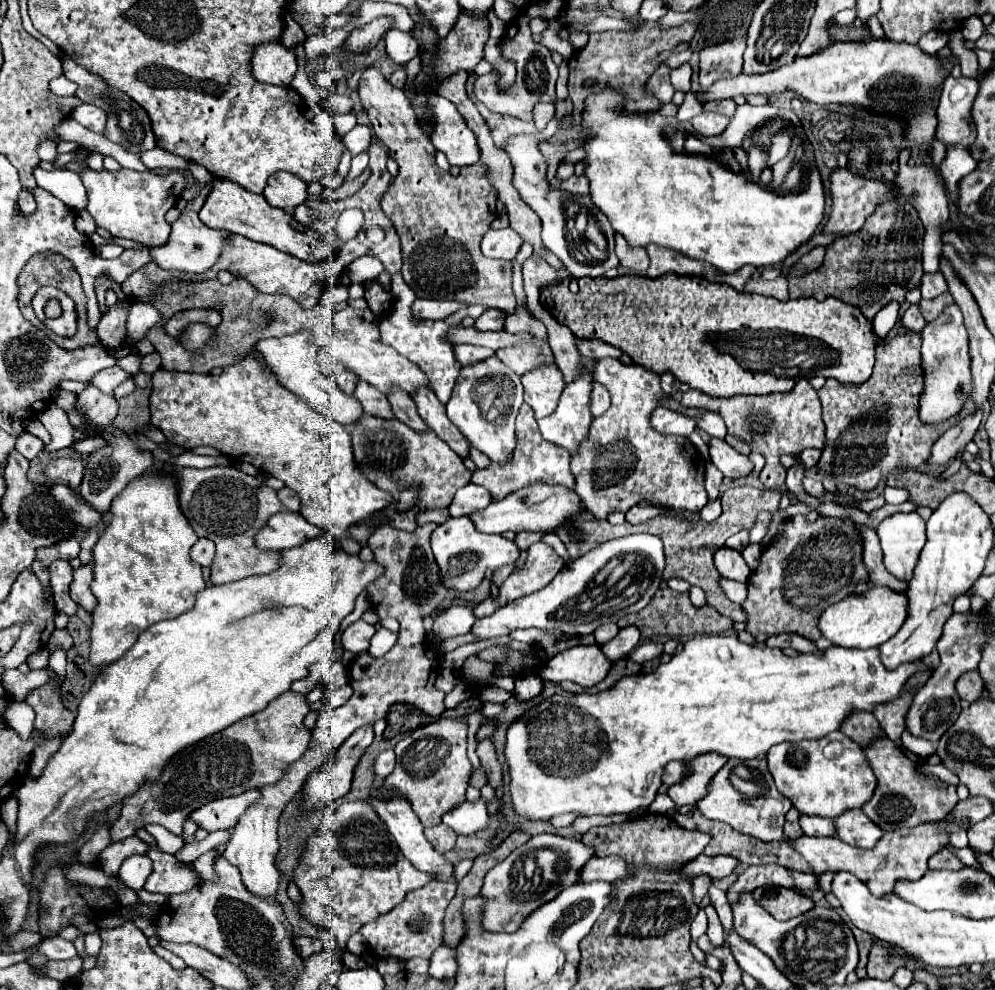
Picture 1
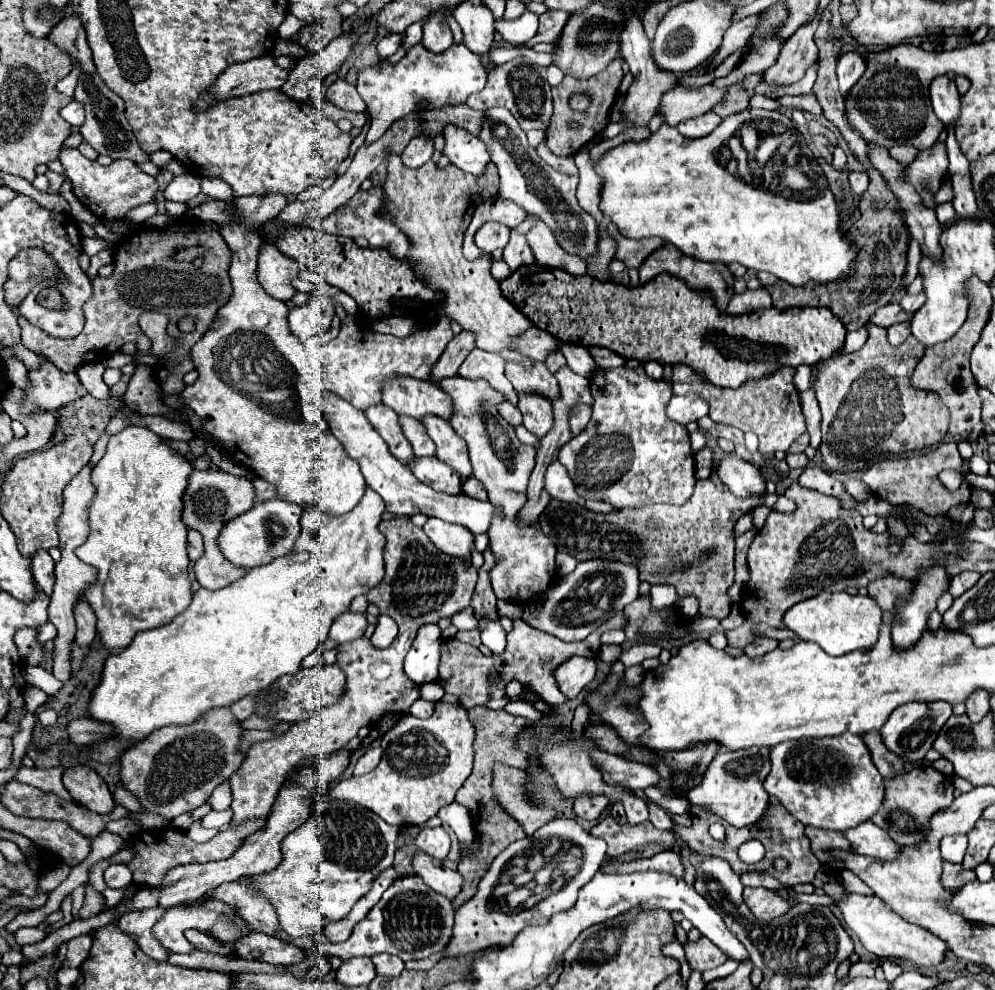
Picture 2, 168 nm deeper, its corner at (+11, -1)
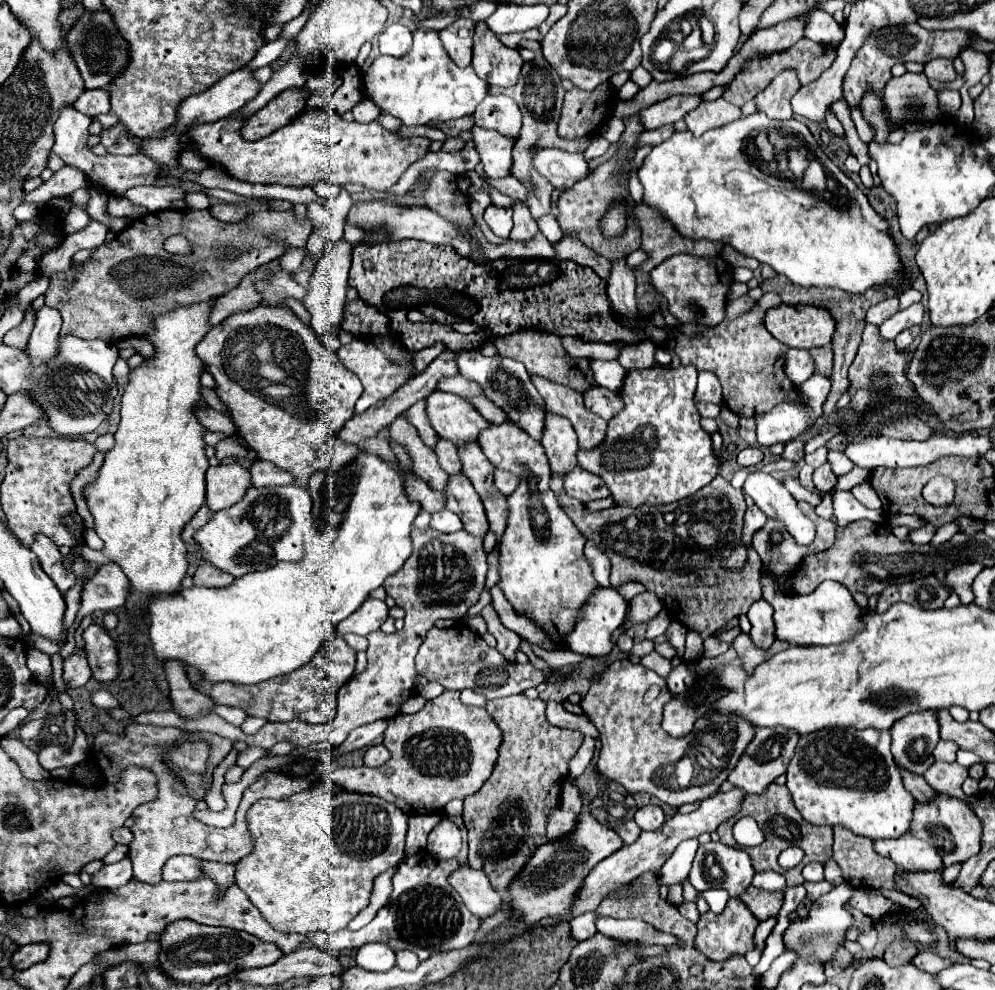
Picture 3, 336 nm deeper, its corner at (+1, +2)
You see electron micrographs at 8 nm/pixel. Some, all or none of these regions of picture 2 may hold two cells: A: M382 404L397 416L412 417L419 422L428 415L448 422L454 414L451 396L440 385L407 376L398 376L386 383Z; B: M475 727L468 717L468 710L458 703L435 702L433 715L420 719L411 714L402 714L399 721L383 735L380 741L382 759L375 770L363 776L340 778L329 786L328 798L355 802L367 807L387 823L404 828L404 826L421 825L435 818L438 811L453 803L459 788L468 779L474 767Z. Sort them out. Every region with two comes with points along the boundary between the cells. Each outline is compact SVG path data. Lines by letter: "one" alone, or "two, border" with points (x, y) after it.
A: one
B: one

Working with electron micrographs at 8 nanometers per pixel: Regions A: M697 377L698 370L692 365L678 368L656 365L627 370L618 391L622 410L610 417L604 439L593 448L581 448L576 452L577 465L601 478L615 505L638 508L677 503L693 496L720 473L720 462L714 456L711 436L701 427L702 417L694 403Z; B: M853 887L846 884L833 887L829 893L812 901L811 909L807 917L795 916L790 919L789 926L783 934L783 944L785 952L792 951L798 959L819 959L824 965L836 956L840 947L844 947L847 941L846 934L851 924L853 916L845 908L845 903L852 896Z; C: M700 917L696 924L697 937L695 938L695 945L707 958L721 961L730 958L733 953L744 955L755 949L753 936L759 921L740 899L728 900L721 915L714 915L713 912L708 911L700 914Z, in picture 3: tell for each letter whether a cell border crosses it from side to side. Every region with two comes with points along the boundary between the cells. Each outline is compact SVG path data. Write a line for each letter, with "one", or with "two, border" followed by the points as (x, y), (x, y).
A: one
B: one
C: one

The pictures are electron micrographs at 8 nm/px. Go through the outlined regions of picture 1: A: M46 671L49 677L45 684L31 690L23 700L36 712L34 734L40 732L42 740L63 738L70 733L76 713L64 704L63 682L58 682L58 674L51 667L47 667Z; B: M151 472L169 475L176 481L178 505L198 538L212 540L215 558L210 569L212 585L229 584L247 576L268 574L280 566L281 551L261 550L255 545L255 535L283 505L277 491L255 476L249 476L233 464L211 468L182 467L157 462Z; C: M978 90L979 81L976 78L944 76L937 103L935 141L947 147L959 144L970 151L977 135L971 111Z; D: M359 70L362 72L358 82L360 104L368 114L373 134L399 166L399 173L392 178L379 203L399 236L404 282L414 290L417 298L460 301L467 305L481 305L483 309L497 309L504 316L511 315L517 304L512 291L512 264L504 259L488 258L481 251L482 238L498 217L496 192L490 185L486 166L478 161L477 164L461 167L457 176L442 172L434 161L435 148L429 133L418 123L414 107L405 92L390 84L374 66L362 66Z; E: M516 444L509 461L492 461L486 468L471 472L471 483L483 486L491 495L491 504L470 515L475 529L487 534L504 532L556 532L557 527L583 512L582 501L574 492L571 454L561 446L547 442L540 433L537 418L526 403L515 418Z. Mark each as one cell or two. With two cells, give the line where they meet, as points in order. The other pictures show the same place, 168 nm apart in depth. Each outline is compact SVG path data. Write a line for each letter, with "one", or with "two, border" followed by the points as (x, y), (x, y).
A: one
B: one
C: one
D: one
E: two, border (572, 489), (560, 484), (550, 484), (538, 480), (514, 489), (498, 501), (491, 503)

